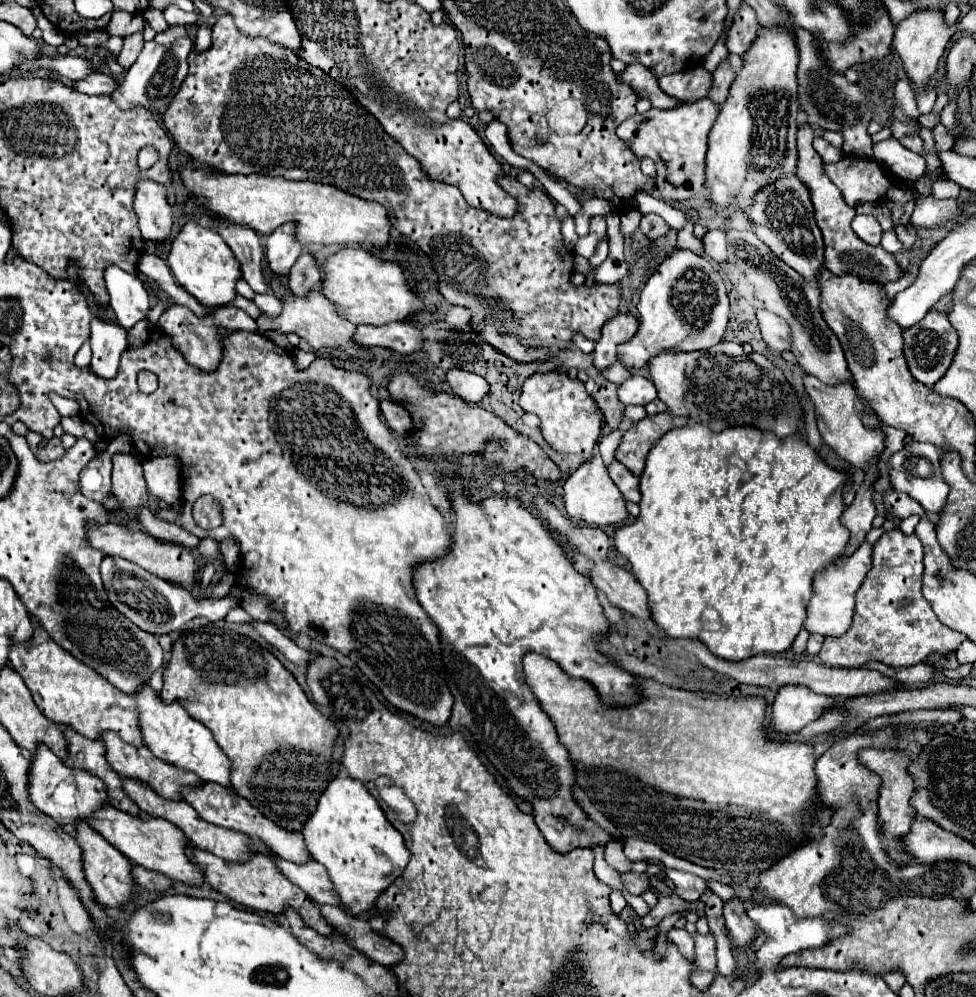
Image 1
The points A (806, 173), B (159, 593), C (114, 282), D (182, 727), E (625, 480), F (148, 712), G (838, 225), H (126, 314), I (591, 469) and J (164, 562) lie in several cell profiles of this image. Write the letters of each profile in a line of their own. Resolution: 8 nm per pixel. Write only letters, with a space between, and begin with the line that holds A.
A G
B
C H
D F
E
I
J

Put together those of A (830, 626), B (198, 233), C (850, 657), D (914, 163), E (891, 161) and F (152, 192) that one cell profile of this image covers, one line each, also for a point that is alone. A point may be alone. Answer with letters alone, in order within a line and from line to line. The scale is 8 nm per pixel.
A
B
C
D E
F

